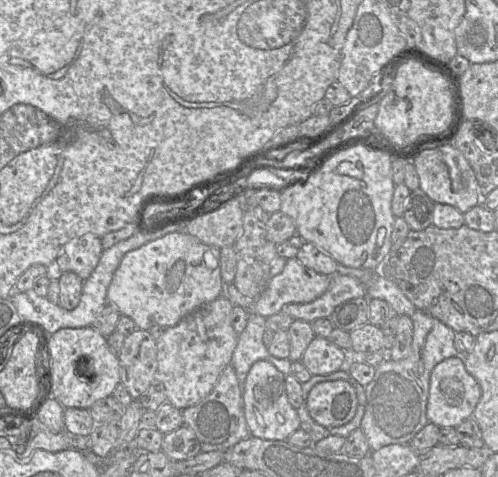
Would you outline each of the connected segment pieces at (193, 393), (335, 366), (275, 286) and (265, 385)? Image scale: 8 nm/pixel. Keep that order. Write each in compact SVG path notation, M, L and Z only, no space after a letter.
M221 295L217 299L212 302L206 303L202 305L200 308L196 309L194 312L190 313L189 315L185 316L178 324L172 327L168 327L165 329L164 333L156 340L157 345L157 378L159 378L166 390L166 402L169 402L174 407L183 411L184 409L194 406L201 402L205 397L207 397L211 391L213 390L214 386L216 385L221 373L223 370L231 363L231 359L233 356L233 352L237 346L238 342L238 334L235 332L232 323L231 323L231 310L233 308L233 304L230 302L228 298L224 295Z
M315 336L300 361L312 375L325 375L339 370L347 371L349 353L328 338Z
M296 257L287 259L283 271L274 276L264 293L249 309L265 318L281 311L285 304L309 303L328 289L330 276L317 273Z
M259 360L251 366L242 387L243 412L250 435L267 440L287 440L300 428L297 409L288 400L285 377L267 360Z

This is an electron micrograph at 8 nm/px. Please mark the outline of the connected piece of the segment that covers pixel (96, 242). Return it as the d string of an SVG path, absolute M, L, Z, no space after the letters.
M85 234L65 245L54 263L54 270L74 272L85 281L97 266L102 252L101 238Z

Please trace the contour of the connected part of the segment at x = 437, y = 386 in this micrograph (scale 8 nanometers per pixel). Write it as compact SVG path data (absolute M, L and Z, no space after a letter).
M456 355L438 363L431 372L427 419L440 428L456 428L464 420L473 416L474 409L482 395L476 379L466 370L464 357Z

